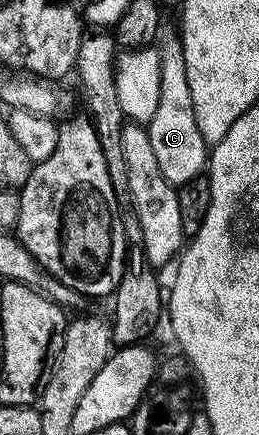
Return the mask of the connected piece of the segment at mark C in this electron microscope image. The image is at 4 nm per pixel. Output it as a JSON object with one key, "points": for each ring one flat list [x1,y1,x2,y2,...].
{"points":[[172,36,161,41,159,68,158,108,147,123,150,144,158,161,158,168,169,183,181,186,197,177,207,165,208,143,202,140,194,117,194,102,191,99,190,84,186,77,185,52,179,37]]}

